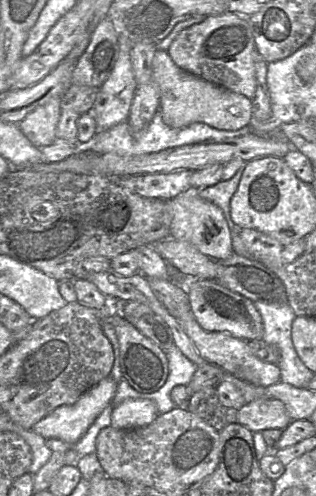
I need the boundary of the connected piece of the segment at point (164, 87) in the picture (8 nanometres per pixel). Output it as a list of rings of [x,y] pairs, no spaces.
[[[155,50],[152,59],[152,78],[159,91],[159,109],[165,124],[183,128],[201,122],[225,130],[247,126],[252,117],[250,98],[217,86],[179,68],[165,50]]]

